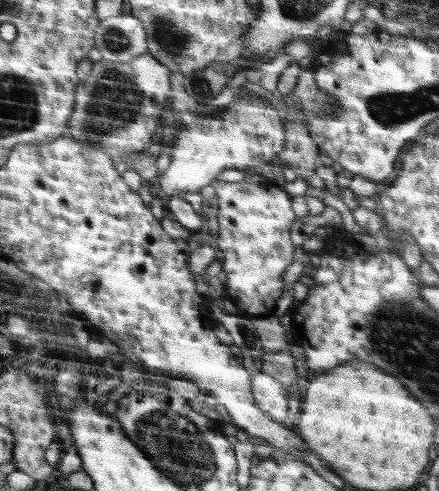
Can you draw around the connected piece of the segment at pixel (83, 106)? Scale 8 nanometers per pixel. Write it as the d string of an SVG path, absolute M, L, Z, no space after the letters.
M149 53L124 65L107 60L94 62L91 74L76 88L76 105L64 134L75 137L73 140L81 144L101 148L118 160L133 151L147 150L151 147L157 117L163 115L163 103L171 89L169 75L168 66Z

